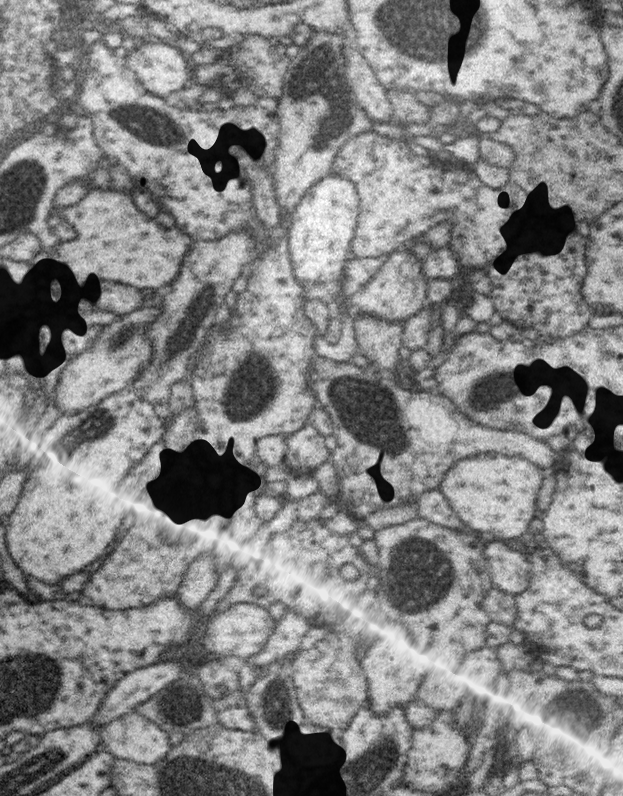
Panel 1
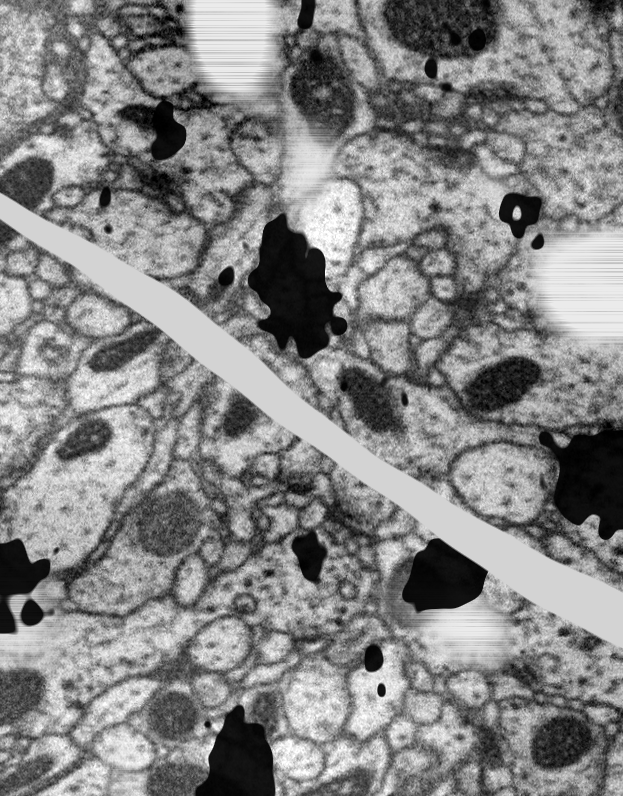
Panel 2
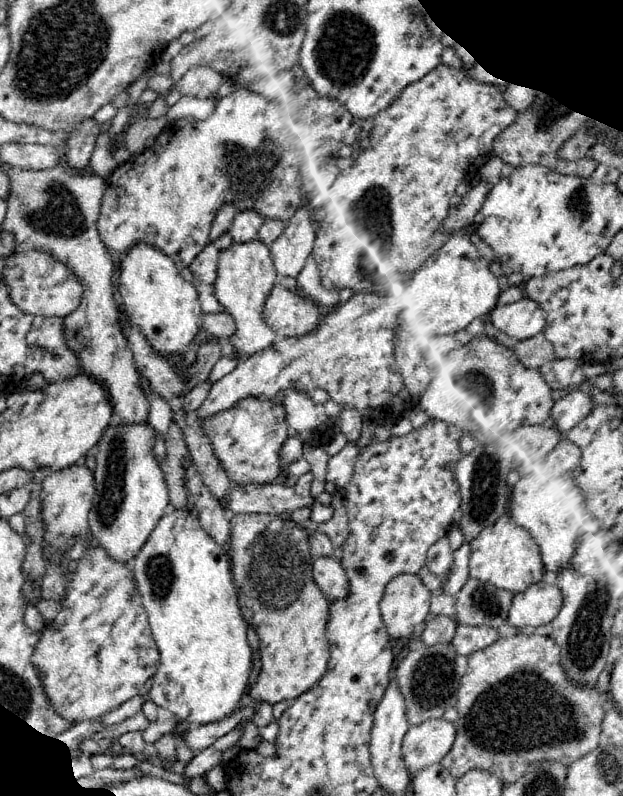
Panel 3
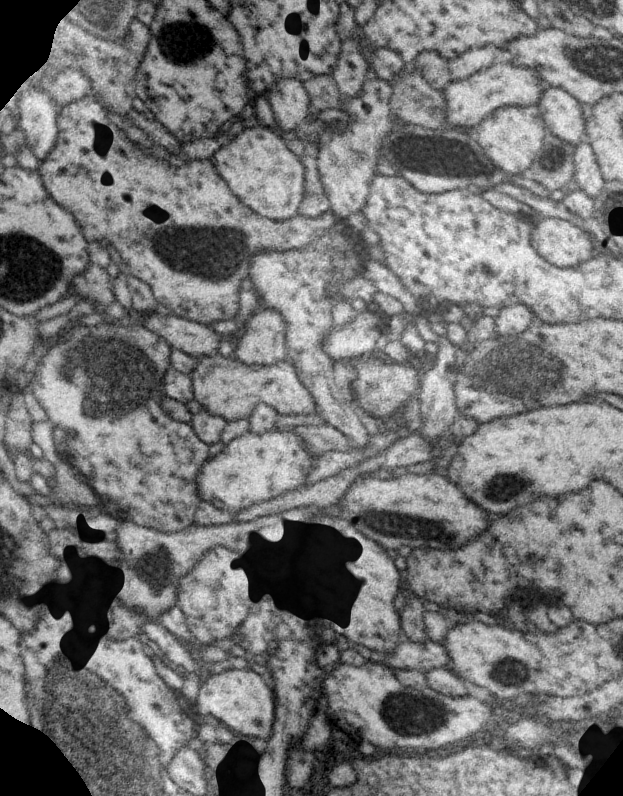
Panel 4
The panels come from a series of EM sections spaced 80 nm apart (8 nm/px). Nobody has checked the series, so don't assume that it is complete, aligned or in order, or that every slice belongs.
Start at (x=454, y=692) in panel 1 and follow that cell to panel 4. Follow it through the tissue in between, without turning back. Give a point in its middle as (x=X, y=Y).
(x=434, y=68)

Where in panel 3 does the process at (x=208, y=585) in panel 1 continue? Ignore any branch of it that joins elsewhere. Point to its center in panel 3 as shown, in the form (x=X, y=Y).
(x=328, y=572)

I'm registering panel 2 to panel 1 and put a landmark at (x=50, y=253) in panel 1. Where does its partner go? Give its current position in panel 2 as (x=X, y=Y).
(x=45, y=273)

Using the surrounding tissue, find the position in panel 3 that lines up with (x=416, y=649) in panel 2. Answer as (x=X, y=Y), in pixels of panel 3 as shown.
(x=514, y=428)

